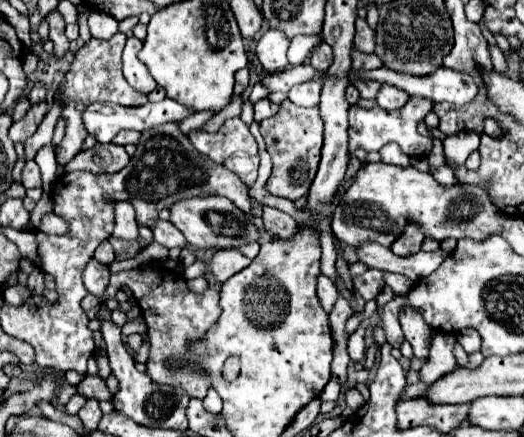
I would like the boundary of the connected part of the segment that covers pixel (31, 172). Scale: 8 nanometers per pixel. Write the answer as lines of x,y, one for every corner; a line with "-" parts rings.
29,160
23,168
23,186
25,188
41,186
41,172
39,172
39,166
33,160

